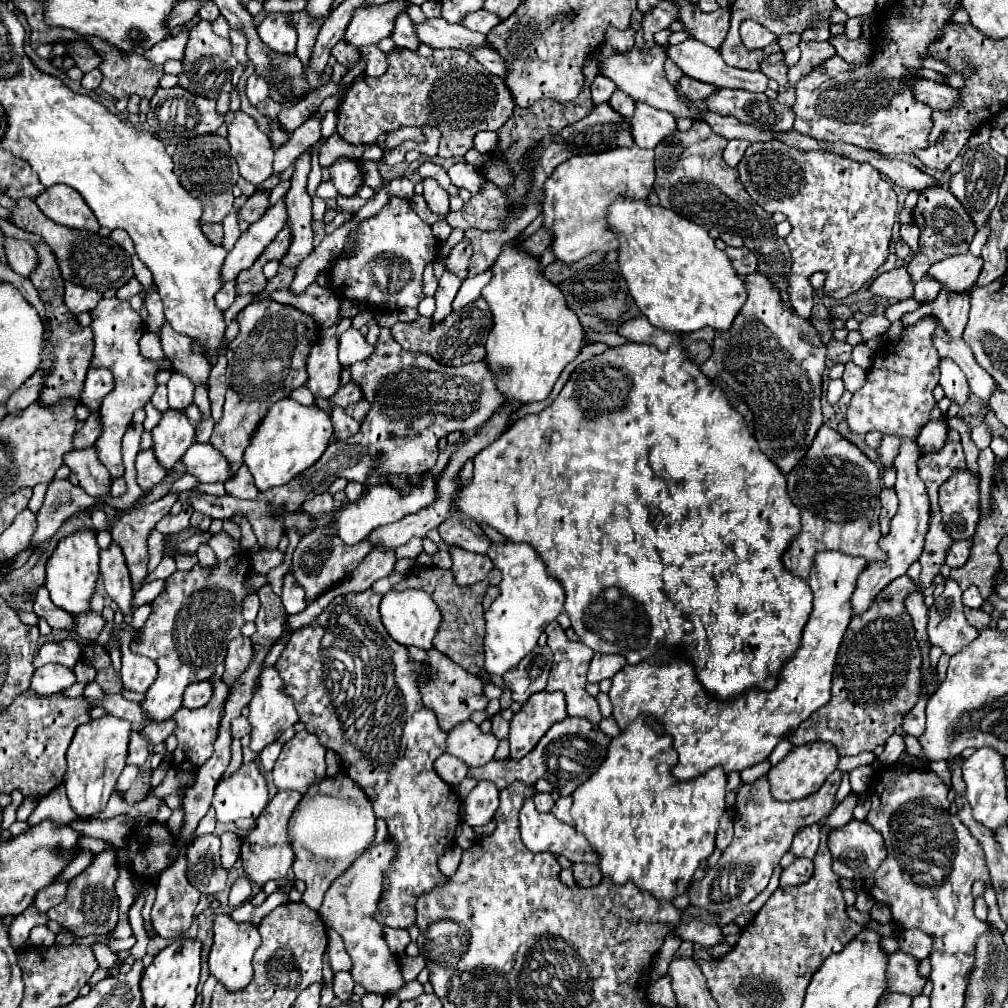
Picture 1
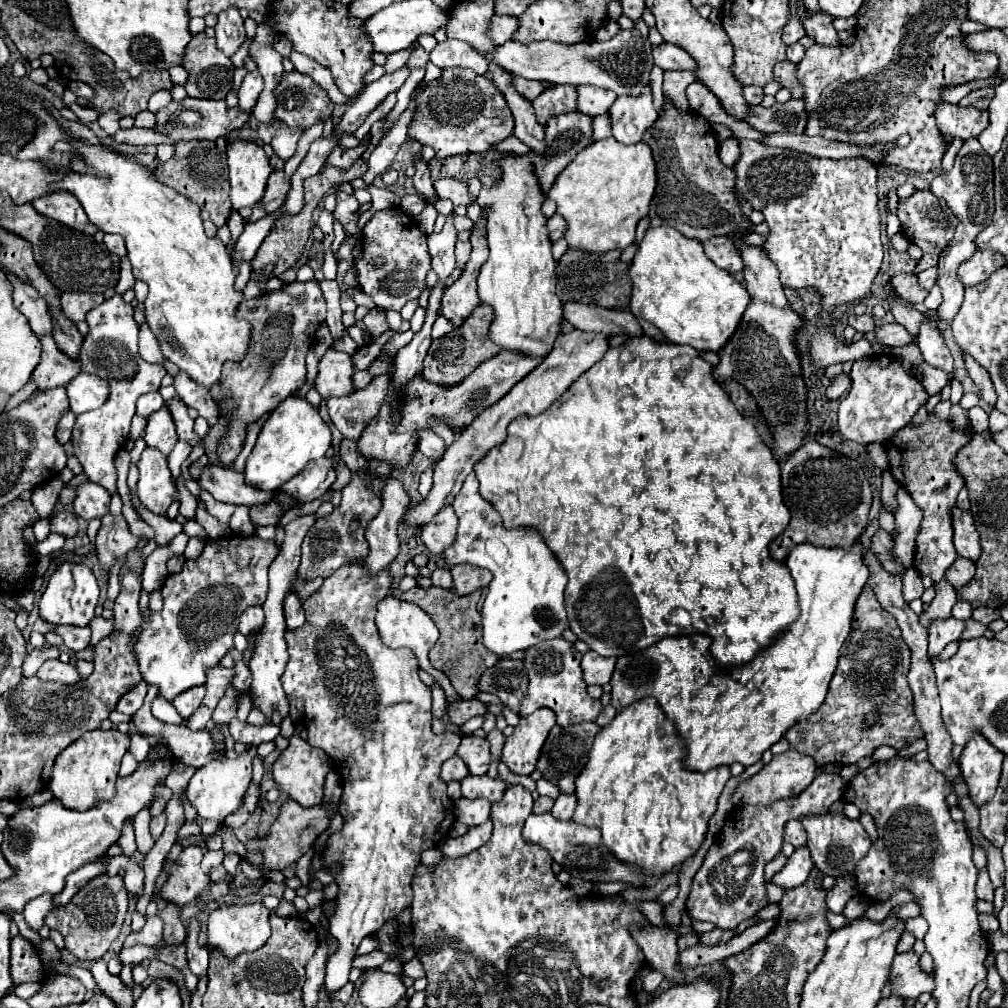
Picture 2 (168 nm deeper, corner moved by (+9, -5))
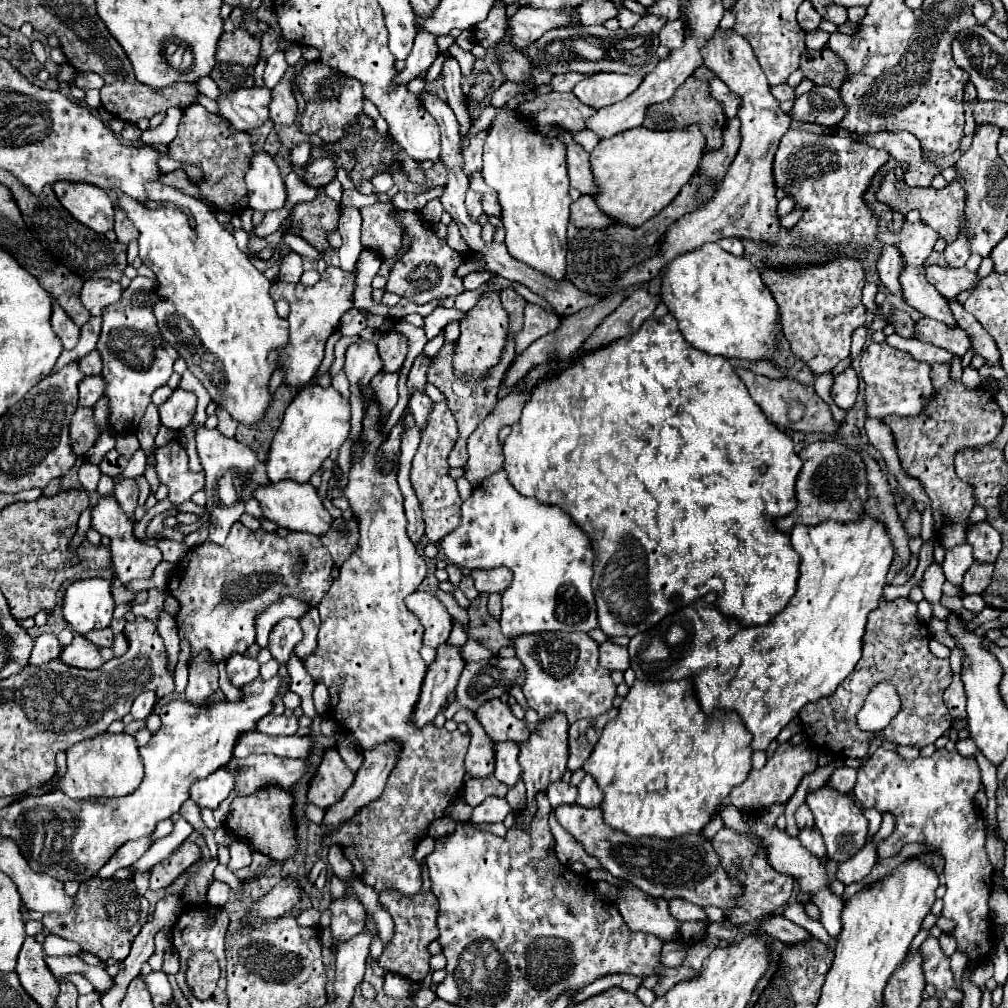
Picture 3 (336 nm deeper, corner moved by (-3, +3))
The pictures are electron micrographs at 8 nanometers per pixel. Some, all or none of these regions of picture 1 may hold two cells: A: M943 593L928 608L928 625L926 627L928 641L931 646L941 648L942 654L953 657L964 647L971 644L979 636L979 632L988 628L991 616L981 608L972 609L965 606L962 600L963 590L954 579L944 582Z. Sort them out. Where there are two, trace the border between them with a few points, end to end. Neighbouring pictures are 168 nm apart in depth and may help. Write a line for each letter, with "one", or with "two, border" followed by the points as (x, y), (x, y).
A: two, border (964, 605), (962, 611), (965, 618), (979, 631)

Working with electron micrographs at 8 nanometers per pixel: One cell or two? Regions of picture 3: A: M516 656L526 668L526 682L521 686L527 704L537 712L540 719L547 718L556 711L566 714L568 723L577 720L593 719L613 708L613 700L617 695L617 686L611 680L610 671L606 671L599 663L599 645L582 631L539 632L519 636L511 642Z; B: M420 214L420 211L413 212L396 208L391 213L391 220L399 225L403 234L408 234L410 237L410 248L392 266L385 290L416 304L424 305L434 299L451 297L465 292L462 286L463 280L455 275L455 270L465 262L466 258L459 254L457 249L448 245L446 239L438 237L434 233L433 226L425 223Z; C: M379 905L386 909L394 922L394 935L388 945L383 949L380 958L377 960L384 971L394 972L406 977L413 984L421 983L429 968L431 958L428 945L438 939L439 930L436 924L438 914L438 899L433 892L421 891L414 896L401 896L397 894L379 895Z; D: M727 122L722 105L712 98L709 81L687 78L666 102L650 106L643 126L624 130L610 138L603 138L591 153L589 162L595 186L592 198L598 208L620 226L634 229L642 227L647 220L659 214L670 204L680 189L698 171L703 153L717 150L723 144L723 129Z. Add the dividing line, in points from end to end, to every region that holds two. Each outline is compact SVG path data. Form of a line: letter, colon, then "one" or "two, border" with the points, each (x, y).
A: one
B: one
C: one
D: two, border (643, 125), (649, 129), (669, 130), (694, 124), (704, 139), (703, 152)

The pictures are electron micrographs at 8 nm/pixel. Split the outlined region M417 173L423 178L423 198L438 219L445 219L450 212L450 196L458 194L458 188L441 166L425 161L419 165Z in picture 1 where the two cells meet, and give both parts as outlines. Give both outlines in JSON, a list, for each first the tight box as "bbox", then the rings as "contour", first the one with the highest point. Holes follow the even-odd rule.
[{"bbox":[417,161,458,196],"contour":[[[425,161],[419,165],[417,173],[423,179],[430,178],[435,180],[435,182],[437,182],[443,188],[443,190],[447,191],[449,196],[458,194],[458,188],[453,185],[453,182],[450,181],[450,177],[447,174],[447,171],[442,169],[441,166],[439,167],[439,165],[436,165],[431,161]]]},{"bbox":[422,178,450,219],"contour":[[[427,178],[422,180],[423,198],[427,202],[429,209],[437,215],[438,219],[445,219],[450,212],[450,196],[447,191],[435,182],[435,180]]]}]

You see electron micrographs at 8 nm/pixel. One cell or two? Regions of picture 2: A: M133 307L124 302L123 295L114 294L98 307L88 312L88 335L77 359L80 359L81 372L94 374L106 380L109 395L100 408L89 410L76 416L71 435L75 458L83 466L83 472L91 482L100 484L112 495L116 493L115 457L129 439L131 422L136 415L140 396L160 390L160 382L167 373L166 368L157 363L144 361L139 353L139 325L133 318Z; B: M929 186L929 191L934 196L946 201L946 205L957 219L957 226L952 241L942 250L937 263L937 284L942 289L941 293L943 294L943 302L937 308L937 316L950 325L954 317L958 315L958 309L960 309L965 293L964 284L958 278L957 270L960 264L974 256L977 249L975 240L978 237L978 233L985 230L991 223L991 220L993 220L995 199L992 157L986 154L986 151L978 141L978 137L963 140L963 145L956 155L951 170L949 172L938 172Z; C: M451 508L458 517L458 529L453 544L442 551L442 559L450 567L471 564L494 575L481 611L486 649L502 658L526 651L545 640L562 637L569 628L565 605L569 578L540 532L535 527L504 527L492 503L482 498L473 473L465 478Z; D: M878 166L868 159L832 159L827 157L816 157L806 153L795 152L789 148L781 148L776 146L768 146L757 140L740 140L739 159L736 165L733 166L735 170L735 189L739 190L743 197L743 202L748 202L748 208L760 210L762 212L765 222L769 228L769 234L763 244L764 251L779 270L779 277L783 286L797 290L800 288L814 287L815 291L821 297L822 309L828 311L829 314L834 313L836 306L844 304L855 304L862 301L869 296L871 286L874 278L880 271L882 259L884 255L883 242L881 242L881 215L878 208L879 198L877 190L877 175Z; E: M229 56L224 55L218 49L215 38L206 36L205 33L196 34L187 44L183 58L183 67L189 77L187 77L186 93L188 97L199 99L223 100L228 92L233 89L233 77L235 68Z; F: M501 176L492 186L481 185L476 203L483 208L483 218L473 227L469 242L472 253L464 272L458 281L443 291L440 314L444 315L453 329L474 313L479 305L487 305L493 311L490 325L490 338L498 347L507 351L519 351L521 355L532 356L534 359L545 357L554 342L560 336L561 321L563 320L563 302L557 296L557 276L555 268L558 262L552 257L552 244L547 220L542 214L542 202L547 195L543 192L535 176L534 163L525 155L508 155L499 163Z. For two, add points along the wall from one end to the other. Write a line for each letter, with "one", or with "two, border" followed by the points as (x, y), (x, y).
A: one
B: one
C: one
D: one
E: one
F: two, border (483, 211), (485, 212), (488, 255), (476, 279), (477, 295), (482, 303)

